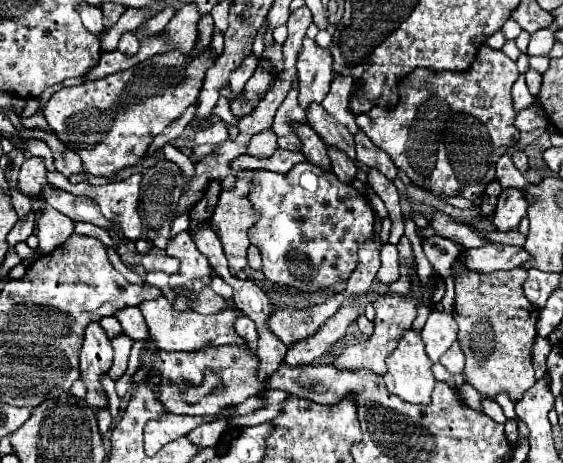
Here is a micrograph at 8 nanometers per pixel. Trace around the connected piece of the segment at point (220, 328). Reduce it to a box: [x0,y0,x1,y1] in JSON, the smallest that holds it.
[138,296,244,352]

